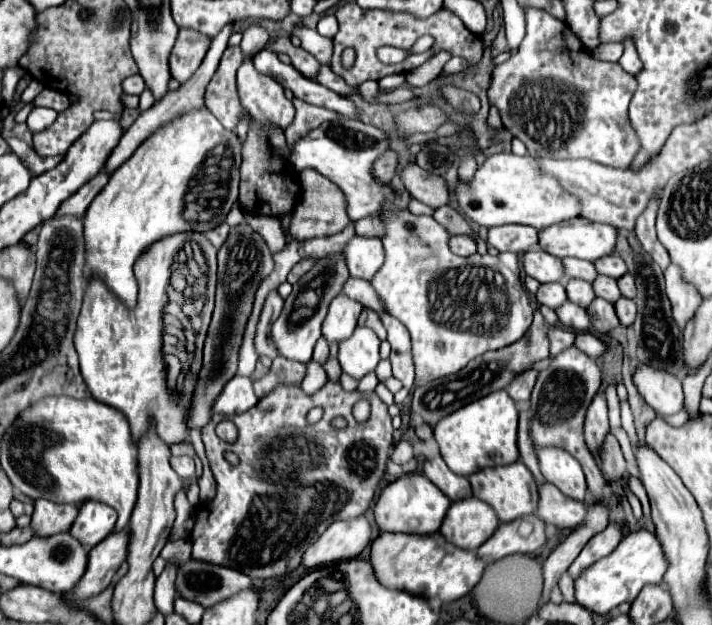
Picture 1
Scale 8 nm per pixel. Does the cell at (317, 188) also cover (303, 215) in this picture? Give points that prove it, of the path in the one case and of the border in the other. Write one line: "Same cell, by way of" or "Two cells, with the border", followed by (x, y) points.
Same cell, by way of (315, 204)

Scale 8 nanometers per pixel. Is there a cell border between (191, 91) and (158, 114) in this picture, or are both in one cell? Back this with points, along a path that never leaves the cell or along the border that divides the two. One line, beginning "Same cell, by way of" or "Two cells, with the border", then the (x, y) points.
Same cell, by way of (177, 106)

